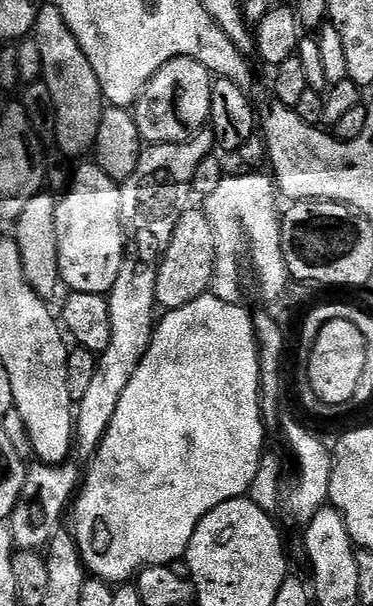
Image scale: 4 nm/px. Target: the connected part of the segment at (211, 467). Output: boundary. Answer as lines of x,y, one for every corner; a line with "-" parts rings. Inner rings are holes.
206,295
199,299
195,299
190,305
184,305
182,309
166,312
164,314
165,318
163,318
162,321
160,318
159,324
155,329
153,342
149,345
147,355
139,363
139,367
135,371
131,383
127,383
127,391
123,391
123,399
119,399
119,407
115,411
115,415
105,432
105,438
101,441
100,448
97,449
97,452
91,459
91,464
93,464
93,466
90,467
89,474
87,474
86,477
84,474
83,484
80,486
79,492
76,494
75,504
71,509
71,521
73,517
73,526
71,526
71,529
77,539
77,550
81,552
81,564
85,566
86,570
88,570
94,578
110,583
125,583
128,582
125,580
127,580
129,576
130,580
134,575
140,573
142,569
147,569
154,565
164,565
169,567
174,563
177,563
173,561
180,562
189,549
191,535
195,535
195,527
199,522
205,518
212,509
219,507
219,503
227,503
236,497
246,496
250,487
253,486
253,480
261,466
261,459
266,456
267,453
267,449
265,449
265,432
267,432
267,426
265,424
265,418
261,415
261,350
257,348
257,331
253,326
254,314
252,312
248,313
242,305
243,304
238,302
224,302
223,299
219,299
212,295

